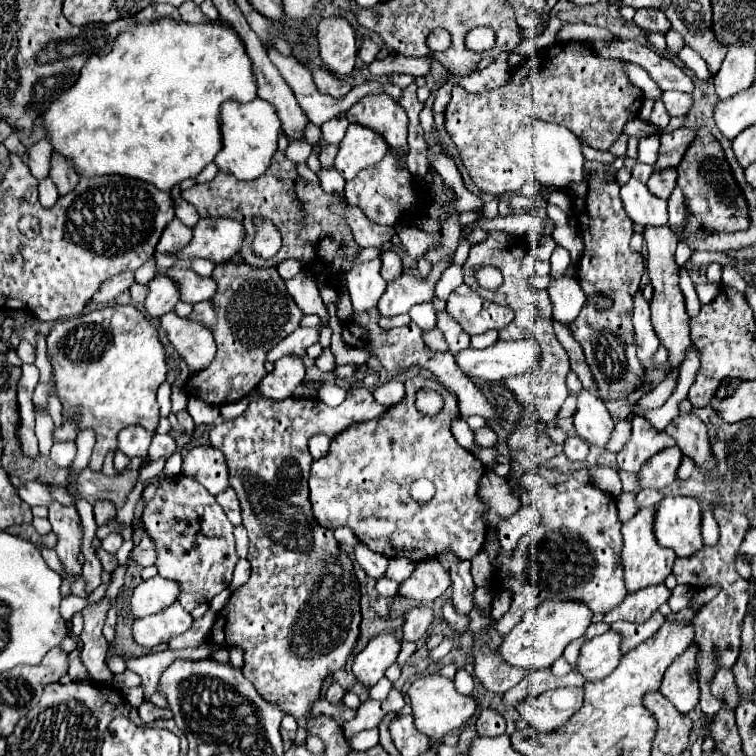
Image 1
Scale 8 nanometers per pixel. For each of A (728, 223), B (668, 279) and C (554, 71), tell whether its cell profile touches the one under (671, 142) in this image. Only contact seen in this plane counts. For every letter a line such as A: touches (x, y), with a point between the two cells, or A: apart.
A: touches (688, 147)
B: apart
C: apart

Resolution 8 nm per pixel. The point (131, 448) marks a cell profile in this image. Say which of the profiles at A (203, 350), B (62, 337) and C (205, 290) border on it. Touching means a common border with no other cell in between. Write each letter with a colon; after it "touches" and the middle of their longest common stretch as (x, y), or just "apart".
A: apart
B: touches (129, 425)
C: apart

